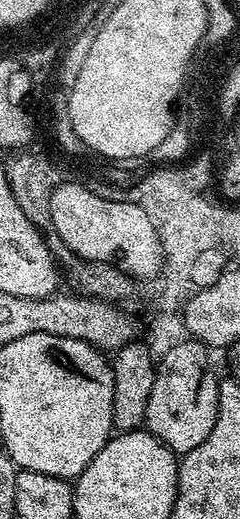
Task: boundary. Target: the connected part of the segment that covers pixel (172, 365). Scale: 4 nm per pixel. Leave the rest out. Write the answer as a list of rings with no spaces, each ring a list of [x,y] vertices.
[[[186,338],[162,356],[155,369],[153,394],[149,394],[149,406],[145,406],[143,422],[146,431],[153,433],[165,446],[169,446],[171,452],[176,454],[197,450],[197,446],[201,446],[201,442],[209,438],[210,432],[213,431],[213,422],[217,422],[220,377],[215,376],[214,370],[211,369],[211,360],[207,355],[209,355],[209,349],[206,344],[194,338]]]

